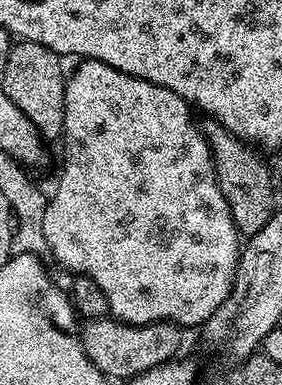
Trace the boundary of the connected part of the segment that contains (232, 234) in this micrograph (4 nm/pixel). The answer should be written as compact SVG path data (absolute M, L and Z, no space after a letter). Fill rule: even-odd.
M83 59L75 70L70 70L64 87L64 127L61 136L63 143L63 170L59 173L59 182L55 185L55 194L50 194L45 207L43 220L44 246L51 248L51 253L71 273L80 273L88 277L103 292L107 300L110 316L126 325L148 325L154 321L169 321L180 327L195 325L202 327L206 321L225 303L229 291L235 282L235 268L241 252L241 234L233 223L233 215L221 195L221 187L215 182L215 161L211 149L203 138L203 130L191 118L192 106L160 85L125 75L100 61Z

